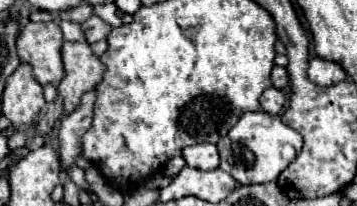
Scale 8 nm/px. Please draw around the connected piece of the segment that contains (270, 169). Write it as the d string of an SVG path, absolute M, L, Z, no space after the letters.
M265 111L243 113L237 125L217 143L221 155L221 169L225 169L241 185L269 183L279 177L279 173L297 157L303 147L301 135L287 127L277 115Z

